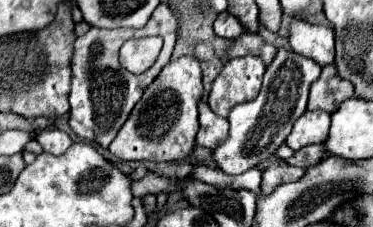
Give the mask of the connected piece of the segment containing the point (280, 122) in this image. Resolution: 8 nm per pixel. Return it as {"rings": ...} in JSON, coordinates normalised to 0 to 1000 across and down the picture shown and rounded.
{"rings":[[[751,211],[735,273],[713,300],[708,370],[686,441],[633,458],[617,485],[617,581],[606,617],[584,626],[584,643],[568,661],[568,705],[579,714],[579,731],[606,767],[643,767],[735,687],[745,643],[767,626],[783,546],[820,493],[826,388],[842,352],[853,352],[858,308],[858,282],[842,282],[842,264]]]}

